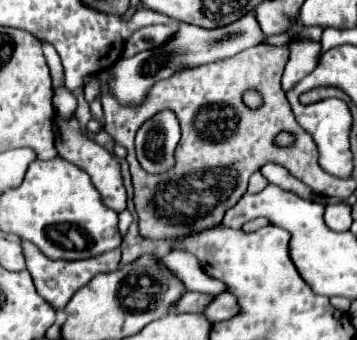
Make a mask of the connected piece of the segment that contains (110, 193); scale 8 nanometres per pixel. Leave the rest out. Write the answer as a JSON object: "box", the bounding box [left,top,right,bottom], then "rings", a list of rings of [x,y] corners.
{"box":[56,118,126,212],"rings":[[[72,118],[72,120],[56,120],[56,148],[60,150],[60,156],[66,158],[68,162],[76,164],[78,168],[82,168],[92,184],[96,186],[96,190],[100,192],[102,196],[102,202],[104,206],[116,210],[116,212],[122,212],[126,208],[126,190],[122,186],[122,176],[120,176],[120,166],[116,162],[116,158],[106,152],[102,146],[98,146],[96,142],[92,142],[80,128],[78,120]]]}

